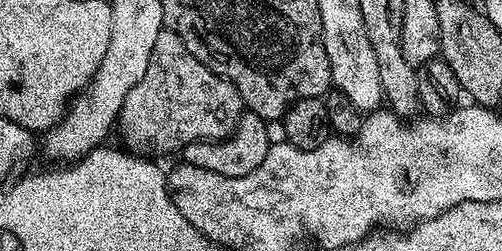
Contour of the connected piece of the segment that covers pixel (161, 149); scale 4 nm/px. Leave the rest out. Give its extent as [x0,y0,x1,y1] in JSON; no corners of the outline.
[118,26,242,157]

